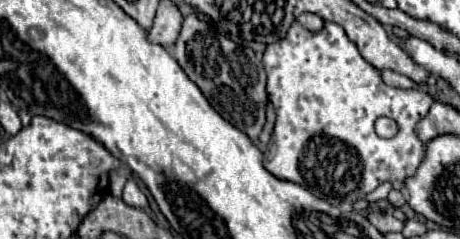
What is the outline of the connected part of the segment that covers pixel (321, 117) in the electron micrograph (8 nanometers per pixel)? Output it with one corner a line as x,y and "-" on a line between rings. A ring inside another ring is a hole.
325,22
319,34
303,30
299,24
291,26
287,38
279,44
269,44
263,54
263,66
267,72
269,100
277,108
275,130
269,140
269,154
265,154
265,168
281,178
307,188
313,196
339,206
341,202
353,204
365,194
373,192
379,184
391,182
395,190
401,190
405,180
413,176
425,158
425,144
415,134
417,122
427,116
433,98
423,90
397,90
381,80
377,68
367,64
357,46
345,36
343,28
333,22
-
387,116
397,122
399,132
393,138
379,138
375,134
375,120

